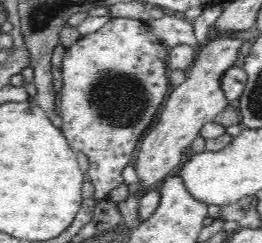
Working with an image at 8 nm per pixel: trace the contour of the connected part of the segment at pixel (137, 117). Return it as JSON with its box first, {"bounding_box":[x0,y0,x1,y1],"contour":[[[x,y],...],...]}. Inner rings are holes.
{"bounding_box":[60,17,168,203],"contour":[[[111,17],[97,32],[85,34],[77,40],[75,45],[71,45],[65,50],[65,56],[62,60],[62,87],[61,87],[61,100],[60,100],[60,129],[63,136],[68,140],[70,147],[76,152],[81,151],[89,158],[89,170],[87,170],[86,178],[90,181],[94,188],[94,200],[98,203],[105,200],[109,196],[109,192],[118,188],[123,184],[122,171],[126,166],[129,166],[132,158],[134,157],[134,150],[136,144],[142,136],[142,132],[154,121],[156,112],[162,106],[162,100],[166,95],[168,80],[166,77],[166,62],[168,52],[165,50],[165,45],[162,44],[161,39],[155,35],[144,21],[127,17]]]}

